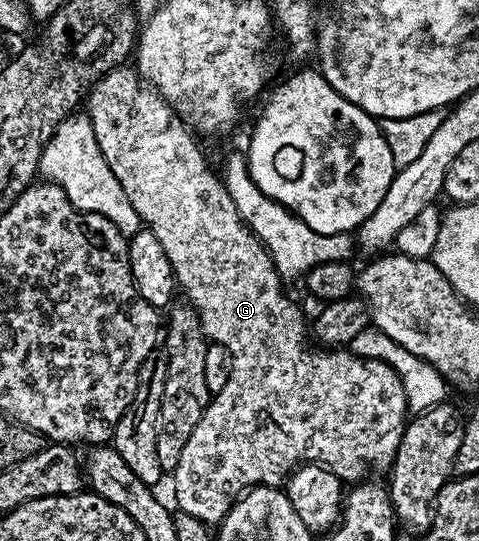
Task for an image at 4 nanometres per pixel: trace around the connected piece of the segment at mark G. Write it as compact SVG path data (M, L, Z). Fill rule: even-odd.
M122 66L119 70L107 69L92 86L84 98L84 110L88 115L96 142L100 144L100 152L104 160L108 160L108 168L112 168L112 176L124 188L124 196L136 208L136 215L139 217L141 225L147 230L151 230L160 240L160 245L164 248L168 260L172 264L174 280L179 291L186 293L185 301L193 306L198 319L202 325L202 330L207 339L215 346L223 346L230 360L230 375L220 388L220 392L211 397L206 406L204 416L200 416L200 424L192 428L192 436L188 444L184 444L184 452L180 455L180 464L172 472L174 478L174 498L178 501L177 509L188 516L196 516L196 520L207 524L221 523L222 517L234 505L236 499L243 492L255 486L272 486L275 488L283 485L284 479L299 464L324 464L326 469L331 470L337 478L341 478L343 483L354 484L367 477L366 469L374 466L377 462L383 462L386 468L393 467L394 460L398 456L402 433L406 431L408 421L408 407L404 396L404 384L400 376L396 376L394 369L388 364L384 364L375 358L360 358L357 354L351 354L346 348L319 348L312 344L308 337L308 318L302 315L302 310L286 295L284 279L274 266L273 256L266 250L266 245L257 237L255 231L247 225L241 212L232 200L228 192L225 181L221 177L214 175L206 158L202 155L202 150L198 147L198 142L193 138L191 127L176 113L173 106L154 89L150 83L143 80L137 69Z

